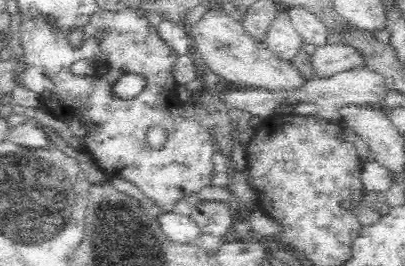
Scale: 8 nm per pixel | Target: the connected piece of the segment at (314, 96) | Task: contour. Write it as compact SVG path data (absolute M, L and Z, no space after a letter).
M365 66L351 71L343 71L342 73L337 73L336 75L333 75L329 78L315 77L312 80L304 81L301 86L298 86L294 89L279 89L273 91L273 93L269 93L269 90L261 88L261 117L267 119L270 112L274 114L274 110L277 110L277 107L283 104L290 104L294 107L295 104L311 103L317 108L317 116L322 117L326 122L338 124L341 119L340 111L345 109L345 107L367 108L367 106L369 105L374 106L375 104L384 103L388 91L389 86L387 86L387 82L385 82L385 79L383 79L383 77L379 73L368 69Z

